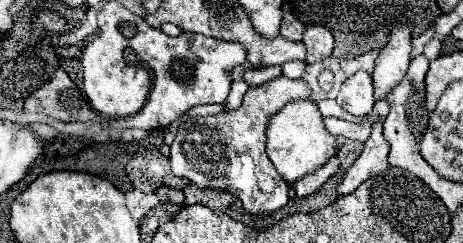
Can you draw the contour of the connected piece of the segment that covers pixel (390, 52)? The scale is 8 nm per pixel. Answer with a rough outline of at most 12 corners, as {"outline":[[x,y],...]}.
{"outline":[[411,26],[393,28],[373,68],[375,102],[403,80]]}

